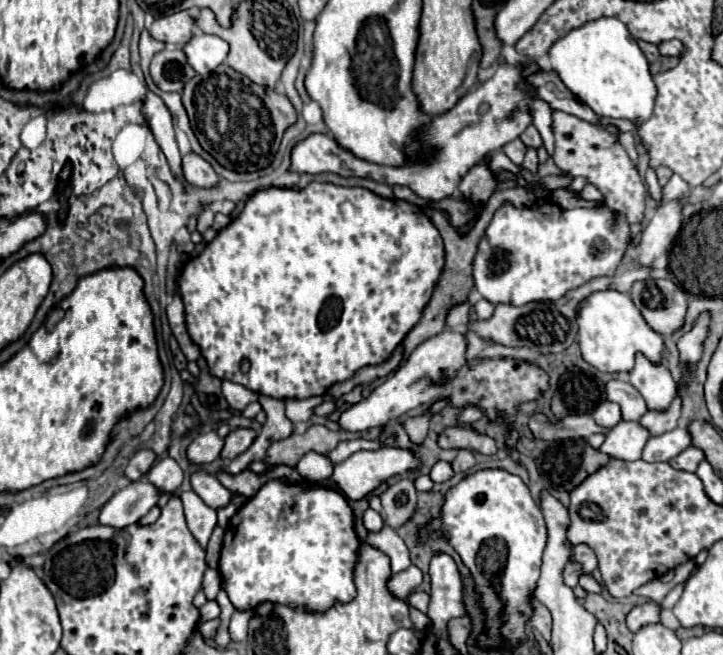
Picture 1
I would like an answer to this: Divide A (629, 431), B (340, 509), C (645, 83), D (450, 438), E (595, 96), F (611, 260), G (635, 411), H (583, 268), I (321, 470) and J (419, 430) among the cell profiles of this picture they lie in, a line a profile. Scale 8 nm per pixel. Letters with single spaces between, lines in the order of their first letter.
A
B
C E
D
F H
G
I
J

